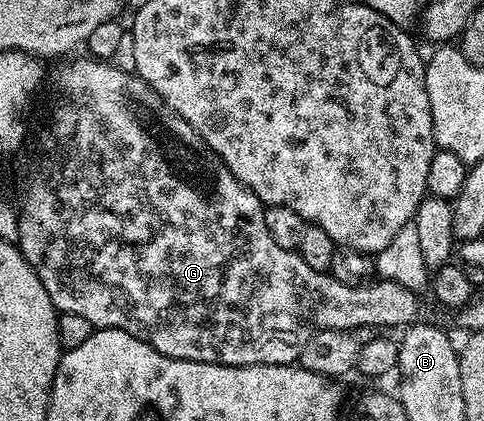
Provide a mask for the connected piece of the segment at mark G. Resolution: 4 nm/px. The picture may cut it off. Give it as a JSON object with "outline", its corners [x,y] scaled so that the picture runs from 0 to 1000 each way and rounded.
{"outline":[[[171,131],[159,145],[140,145],[134,154],[124,154],[116,164],[116,176],[105,176],[103,202],[116,209],[116,242],[107,249],[107,280],[99,287],[99,299],[85,311],[74,325],[74,347],[66,354],[66,366],[58,373],[58,413],[50,420],[50,461],[37,480],[35,549],[37,549],[37,589],[41,603],[54,615],[54,625],[62,625],[62,634],[79,653],[79,663],[87,672],[87,682],[95,682],[95,701],[103,701],[103,720],[112,720],[112,729],[124,743],[151,743],[153,748],[169,748],[178,758],[186,758],[186,767],[198,781],[250,781],[269,796],[277,796],[285,805],[293,805],[302,815],[310,815],[310,824],[318,824],[318,834],[335,834],[335,843],[357,848],[360,853],[384,853],[386,857],[407,857],[409,862],[434,862],[436,867],[601,867],[618,860],[620,836],[624,824],[632,824],[632,805],[640,805],[640,796],[649,796],[657,786],[674,786],[676,781],[717,781],[729,786],[742,774],[758,770],[781,770],[793,786],[810,786],[816,772],[824,777],[841,777],[862,770],[868,743],[868,715],[864,696],[855,689],[826,679],[820,670],[800,667],[791,663],[769,663],[758,672],[719,675],[713,667],[688,656],[684,646],[659,648],[649,644],[649,634],[638,634],[624,613],[618,599],[593,591],[591,587],[574,587],[574,577],[566,577],[566,565],[558,558],[558,549],[550,549],[550,520],[545,518],[548,485],[533,475],[477,411],[459,387],[459,378],[436,354],[430,342],[417,330],[417,321],[409,321],[409,311],[401,311],[401,302],[393,302],[393,292],[384,292],[384,283],[376,283],[376,273],[360,266],[343,245],[343,235],[335,235],[335,226],[326,226],[326,216],[318,216],[318,207],[310,207],[304,197],[281,181],[279,171],[256,164],[246,164],[240,150],[221,145],[202,145],[188,131]]]}

